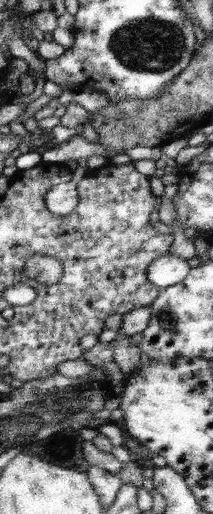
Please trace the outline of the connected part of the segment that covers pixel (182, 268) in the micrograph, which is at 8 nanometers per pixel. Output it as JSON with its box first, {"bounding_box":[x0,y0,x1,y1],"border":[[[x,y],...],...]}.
{"bounding_box":[148,252,190,289],"border":[[[168,252],[149,266],[148,276],[160,289],[180,283],[190,271],[188,260]]]}

